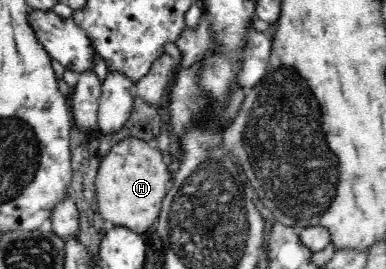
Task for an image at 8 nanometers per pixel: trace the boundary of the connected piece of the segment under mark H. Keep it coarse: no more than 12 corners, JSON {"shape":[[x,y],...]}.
{"shape":[[129,137],[102,158],[98,212],[148,235],[172,174],[159,149]]}

